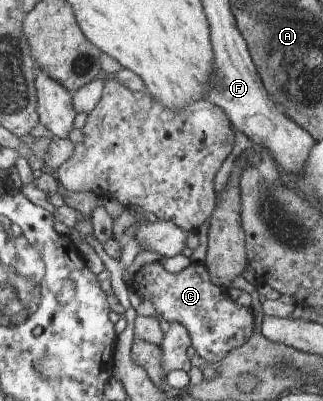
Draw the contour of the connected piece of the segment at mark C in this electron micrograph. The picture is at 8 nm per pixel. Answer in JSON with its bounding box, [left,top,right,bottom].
[132,262,255,364]

